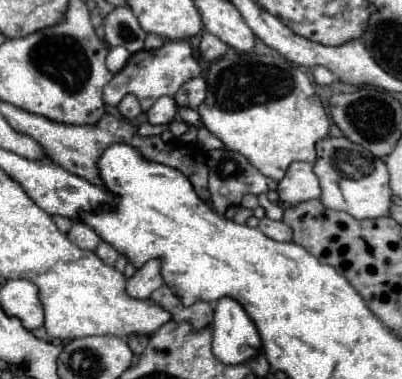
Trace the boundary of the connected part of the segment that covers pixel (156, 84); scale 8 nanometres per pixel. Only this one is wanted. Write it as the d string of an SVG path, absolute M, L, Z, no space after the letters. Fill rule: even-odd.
M167 41L161 49L157 51L139 51L139 53L133 53L127 61L127 65L113 75L113 79L105 85L103 89L103 101L107 105L119 105L119 101L131 93L139 99L141 103L141 109L147 113L149 107L163 95L167 97L175 97L175 93L179 91L179 87L193 79L193 77L199 77L201 75L201 67L199 67L199 61L195 57L195 51L191 47L189 41Z

